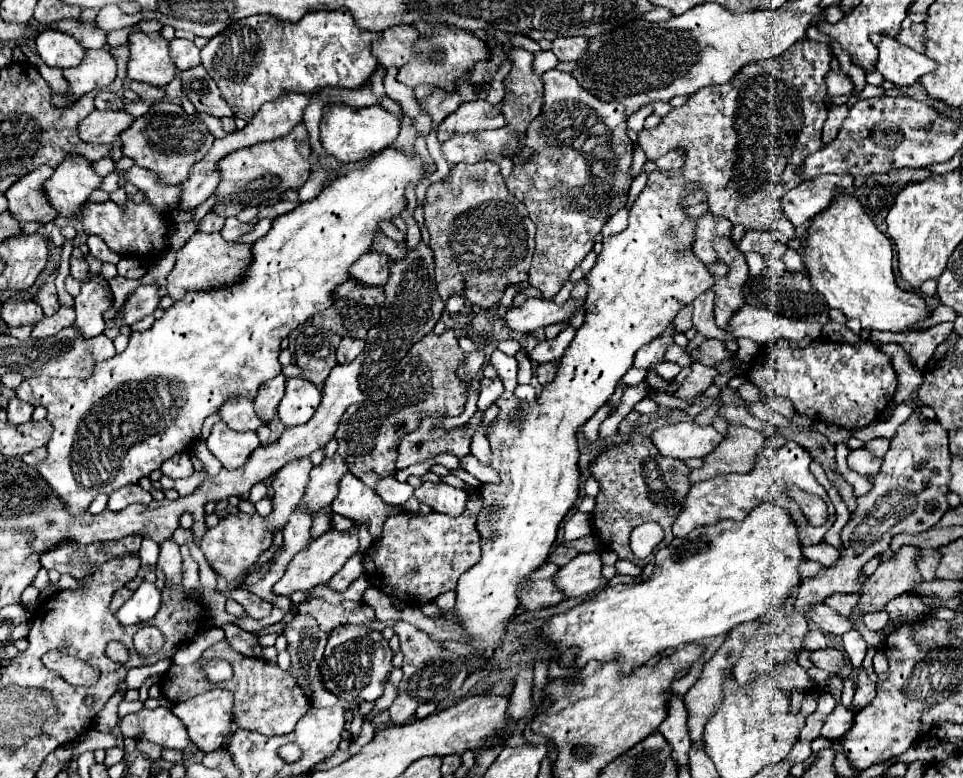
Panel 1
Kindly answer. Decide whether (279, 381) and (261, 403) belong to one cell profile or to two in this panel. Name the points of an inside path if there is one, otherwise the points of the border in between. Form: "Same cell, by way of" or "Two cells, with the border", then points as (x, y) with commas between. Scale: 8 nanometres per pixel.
Same cell, by way of (271, 392)

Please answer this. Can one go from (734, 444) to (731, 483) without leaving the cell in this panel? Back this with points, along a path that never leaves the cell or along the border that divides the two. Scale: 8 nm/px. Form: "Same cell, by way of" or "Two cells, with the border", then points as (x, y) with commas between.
Two cells, with the border (692, 483), (702, 482), (719, 474), (739, 473), (745, 475), (752, 472), (753, 468), (756, 467), (756, 457), (770, 444)

